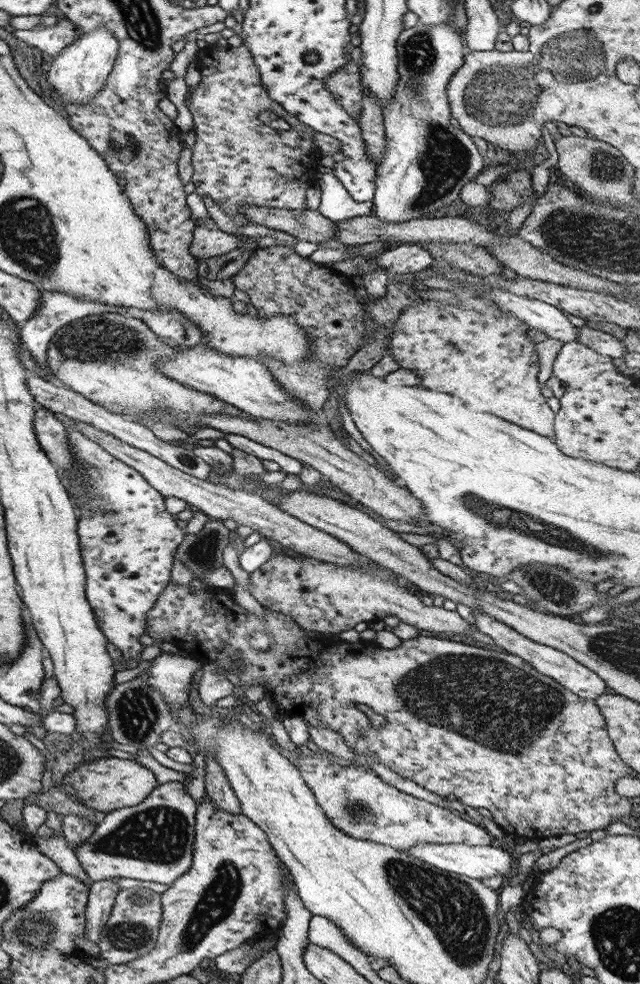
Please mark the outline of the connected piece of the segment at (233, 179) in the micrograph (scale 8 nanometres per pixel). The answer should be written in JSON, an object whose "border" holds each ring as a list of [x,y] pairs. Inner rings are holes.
{"border":[[[215,43],[206,45],[196,52],[199,66],[199,82],[191,87],[187,110],[192,116],[192,130],[195,132],[195,143],[191,148],[190,182],[194,183],[197,196],[209,196],[224,215],[227,215],[235,228],[247,226],[247,220],[239,214],[239,209],[247,204],[273,209],[306,210],[305,190],[316,180],[316,158],[321,155],[314,145],[312,134],[316,131],[305,126],[283,110],[274,100],[269,98],[260,81],[260,72],[255,66],[252,54],[245,45],[238,47],[218,47]],[[261,111],[271,112],[282,118],[290,129],[279,131],[269,127],[258,119]]]}

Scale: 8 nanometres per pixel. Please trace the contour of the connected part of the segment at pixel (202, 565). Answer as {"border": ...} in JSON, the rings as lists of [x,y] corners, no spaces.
{"border":[[[207,518],[199,532],[184,533],[174,550],[173,558],[180,562],[194,579],[202,578],[204,572],[223,564],[221,552],[228,543],[229,531],[220,519]]]}

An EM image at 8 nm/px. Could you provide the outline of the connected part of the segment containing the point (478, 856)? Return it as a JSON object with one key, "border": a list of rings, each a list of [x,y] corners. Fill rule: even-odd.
{"border":[[[463,844],[447,845],[415,845],[407,850],[399,850],[409,856],[418,858],[428,865],[434,866],[447,872],[460,874],[467,878],[489,878],[490,876],[503,876],[509,874],[514,860],[506,850],[494,848],[493,846],[468,846]]]}

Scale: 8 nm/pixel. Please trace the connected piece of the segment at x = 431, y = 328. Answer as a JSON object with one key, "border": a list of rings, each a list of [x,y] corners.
{"border":[[[465,290],[453,292],[460,305],[441,301],[422,300],[405,306],[397,322],[392,326],[392,335],[387,337],[387,356],[399,369],[415,371],[420,376],[419,387],[460,398],[472,411],[486,411],[511,424],[531,430],[554,440],[554,413],[549,409],[539,390],[539,356],[535,355],[535,343],[525,336],[528,326],[510,312],[499,310],[485,298]]]}

